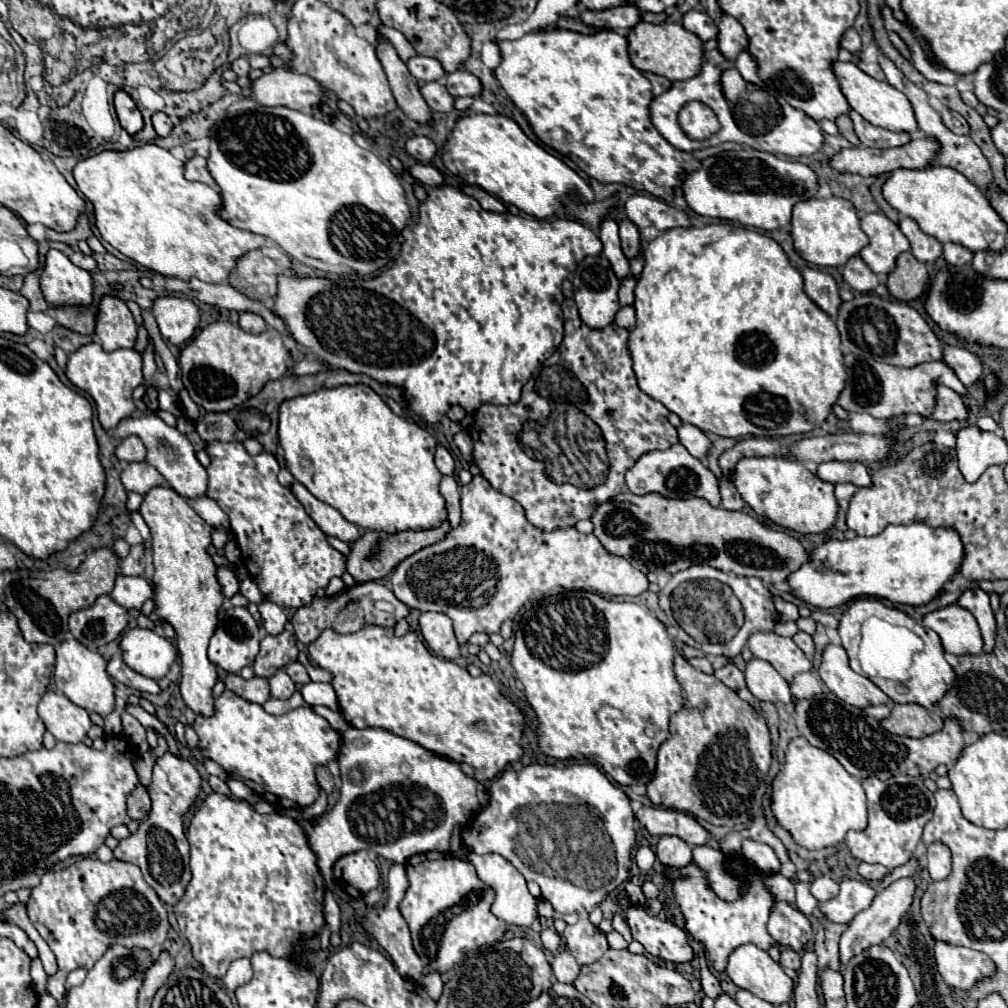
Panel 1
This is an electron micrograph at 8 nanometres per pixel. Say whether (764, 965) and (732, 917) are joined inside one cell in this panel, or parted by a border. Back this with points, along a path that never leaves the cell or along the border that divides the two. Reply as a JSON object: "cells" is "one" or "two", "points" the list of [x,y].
{"cells":"two","points":[[724,972],[729,954],[743,944],[755,944],[761,950],[767,951]]}

